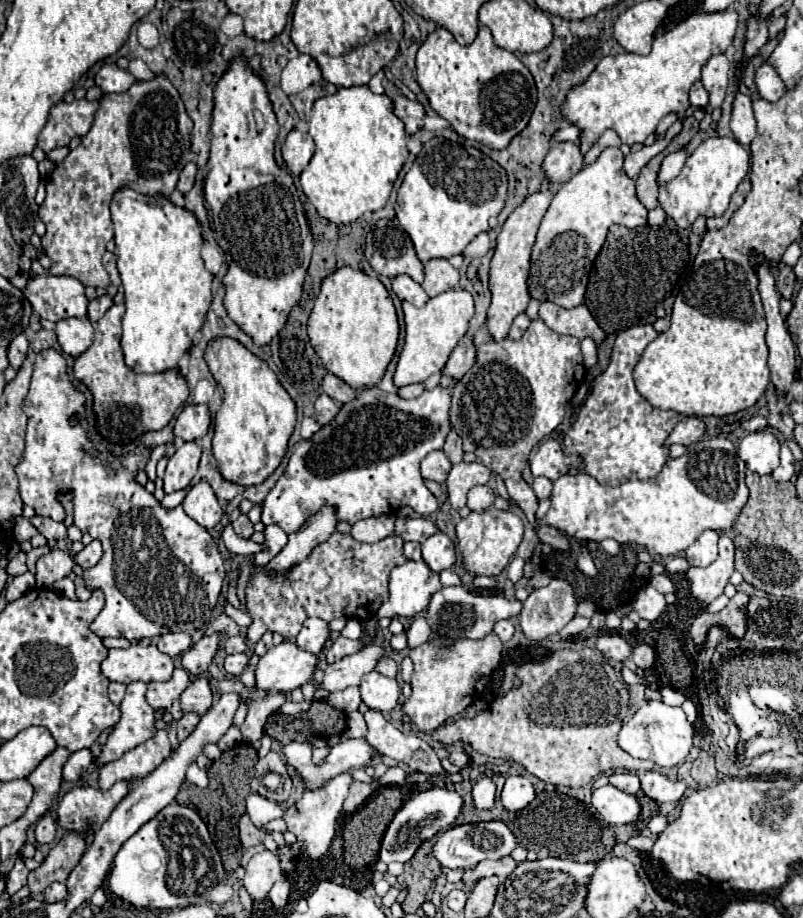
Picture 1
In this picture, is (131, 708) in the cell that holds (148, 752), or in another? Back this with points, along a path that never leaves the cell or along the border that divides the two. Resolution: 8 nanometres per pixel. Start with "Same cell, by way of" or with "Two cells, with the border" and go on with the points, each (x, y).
Two cells, with the border (98, 768), (117, 760), (128, 750), (136, 748), (136, 746), (143, 744), (146, 740), (150, 740), (151, 737), (155, 736), (157, 729)

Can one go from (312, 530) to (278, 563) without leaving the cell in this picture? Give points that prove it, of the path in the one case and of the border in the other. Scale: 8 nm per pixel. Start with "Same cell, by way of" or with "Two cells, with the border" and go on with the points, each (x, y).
Same cell, by way of (298, 550)

